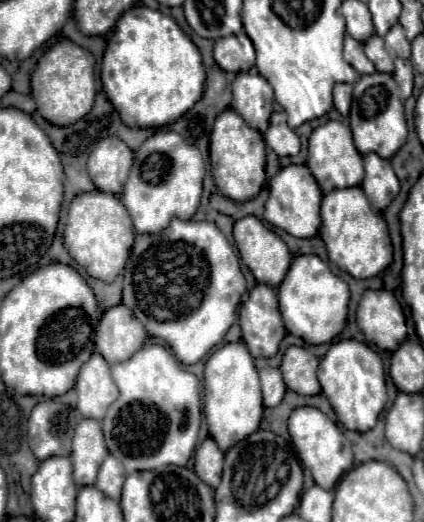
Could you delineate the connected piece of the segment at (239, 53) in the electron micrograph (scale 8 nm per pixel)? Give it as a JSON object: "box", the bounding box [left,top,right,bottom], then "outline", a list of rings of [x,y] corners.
{"box":[213,32,256,73],"outline":[[[242,32],[227,39],[217,39],[213,57],[223,71],[239,73],[248,71],[254,65],[256,51],[252,41]]]}

